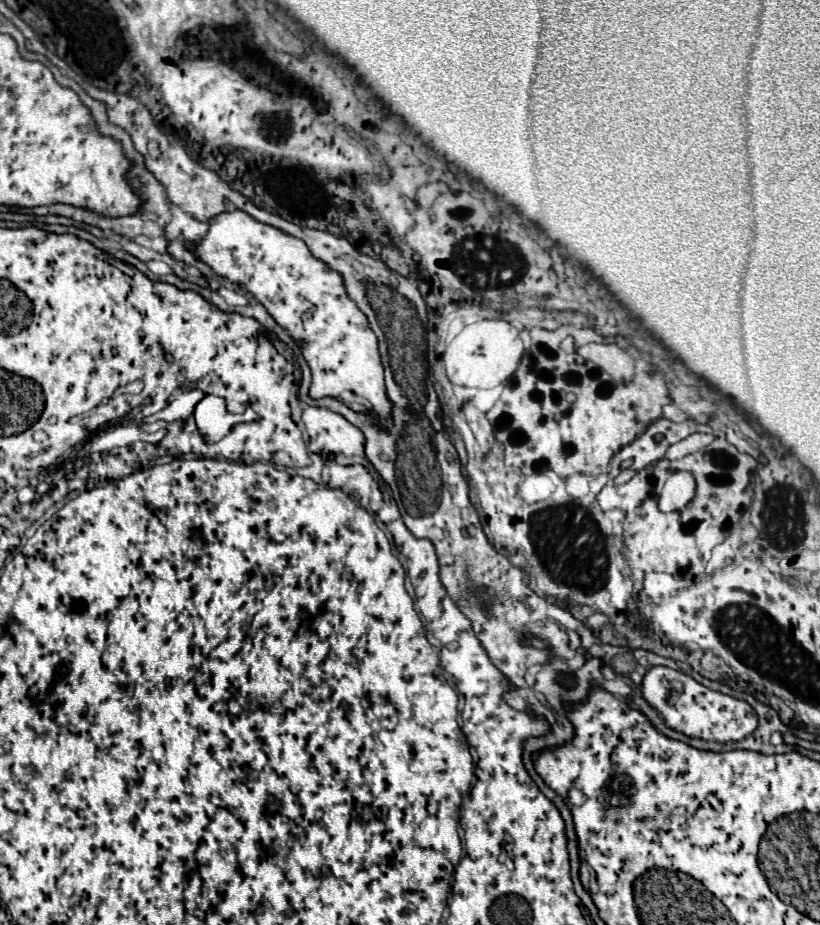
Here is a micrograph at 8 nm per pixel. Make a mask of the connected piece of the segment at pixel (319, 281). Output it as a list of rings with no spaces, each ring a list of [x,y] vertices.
[[[243,210],[221,212],[215,218],[207,220],[207,224],[209,224],[207,234],[191,246],[191,252],[195,254],[197,260],[205,262],[217,276],[223,276],[225,280],[239,284],[249,294],[253,294],[255,300],[259,300],[265,306],[265,310],[275,318],[275,322],[293,336],[295,344],[301,348],[303,358],[311,368],[313,382],[309,388],[309,396],[311,398],[333,396],[343,404],[347,404],[351,410],[375,414],[375,418],[383,422],[383,426],[391,426],[389,424],[391,402],[385,392],[383,364],[377,350],[377,336],[373,334],[367,316],[347,296],[343,276],[331,270],[319,258],[315,258],[303,240],[285,234],[275,226],[263,224]]]

